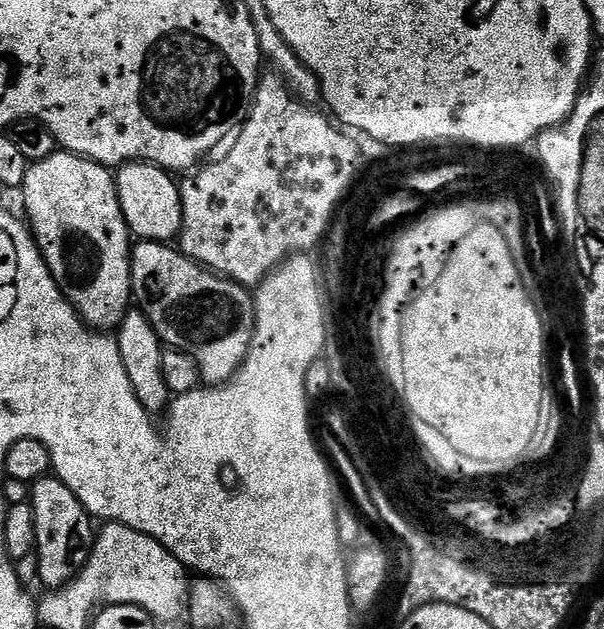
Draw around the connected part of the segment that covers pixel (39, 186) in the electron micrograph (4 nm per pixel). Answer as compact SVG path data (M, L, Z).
M56 151L48 158L28 164L27 174L21 186L22 193L31 235L67 302L79 312L79 316L92 330L118 330L127 310L133 305L131 292L133 234L128 229L125 215L121 211L112 170L106 165L98 165L88 157Z

